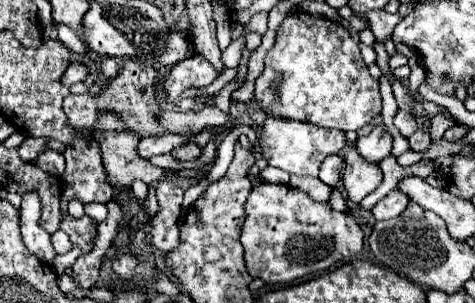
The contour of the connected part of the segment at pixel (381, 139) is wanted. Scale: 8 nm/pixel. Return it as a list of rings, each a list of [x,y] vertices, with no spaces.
[[[374,124],[372,132],[364,138],[358,138],[356,142],[358,152],[370,160],[370,162],[380,162],[382,158],[386,158],[392,150],[392,136],[388,134],[384,124]]]

